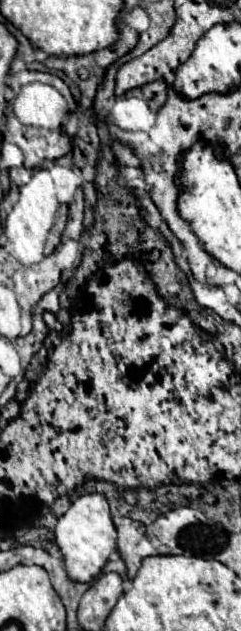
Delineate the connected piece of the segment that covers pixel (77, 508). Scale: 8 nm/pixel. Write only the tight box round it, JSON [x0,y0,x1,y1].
[54,494,116,582]

